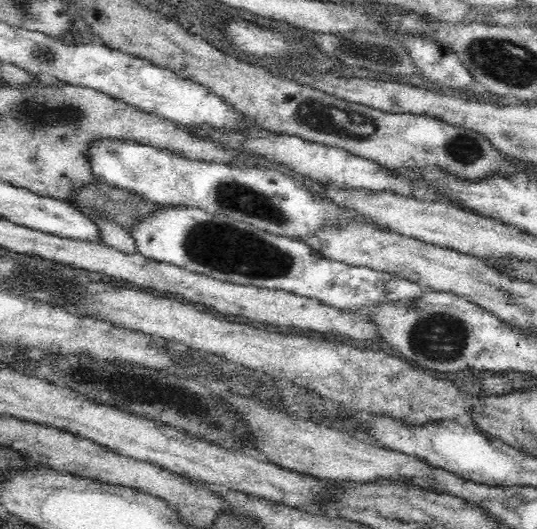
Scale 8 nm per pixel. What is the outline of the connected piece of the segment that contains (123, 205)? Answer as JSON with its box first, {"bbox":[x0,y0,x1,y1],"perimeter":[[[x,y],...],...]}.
{"bbox":[64,178,171,233],"perimeter":[[[94,178],[91,183],[71,187],[71,191],[69,191],[69,195],[65,197],[64,201],[67,202],[67,204],[71,204],[71,206],[79,210],[81,214],[91,219],[95,216],[101,216],[101,220],[107,219],[109,222],[121,226],[123,230],[127,230],[129,233],[132,233],[134,227],[139,222],[142,222],[157,210],[171,207],[171,205],[153,203],[152,201],[145,199],[136,191],[123,189],[122,187],[115,187],[114,185],[110,185],[110,183],[99,181],[96,178]]]}

